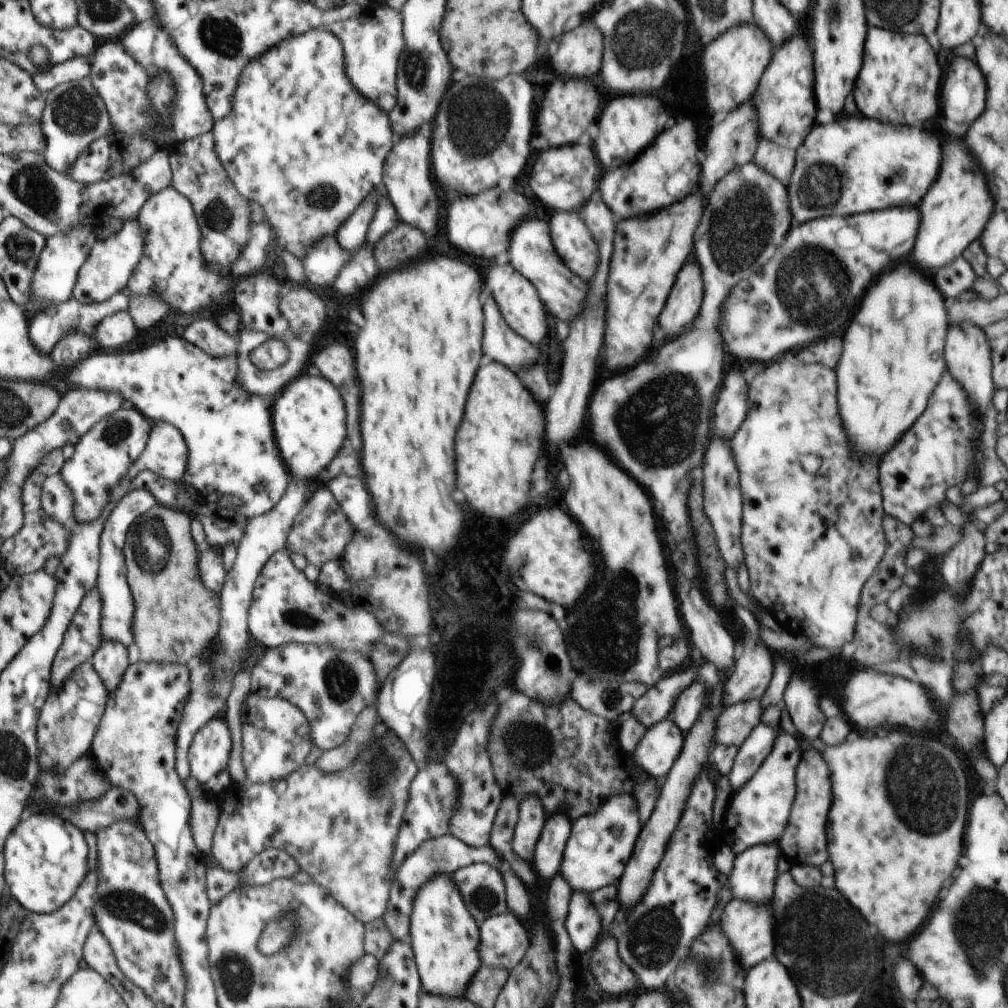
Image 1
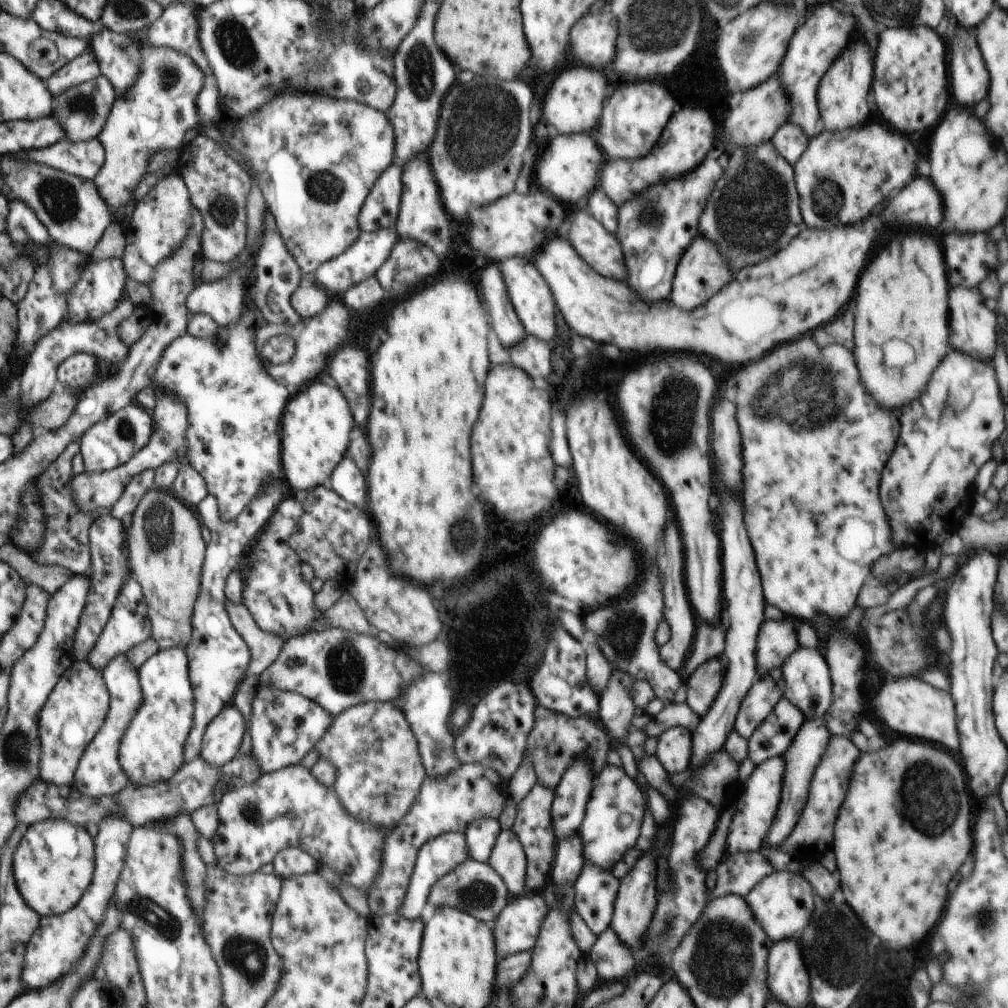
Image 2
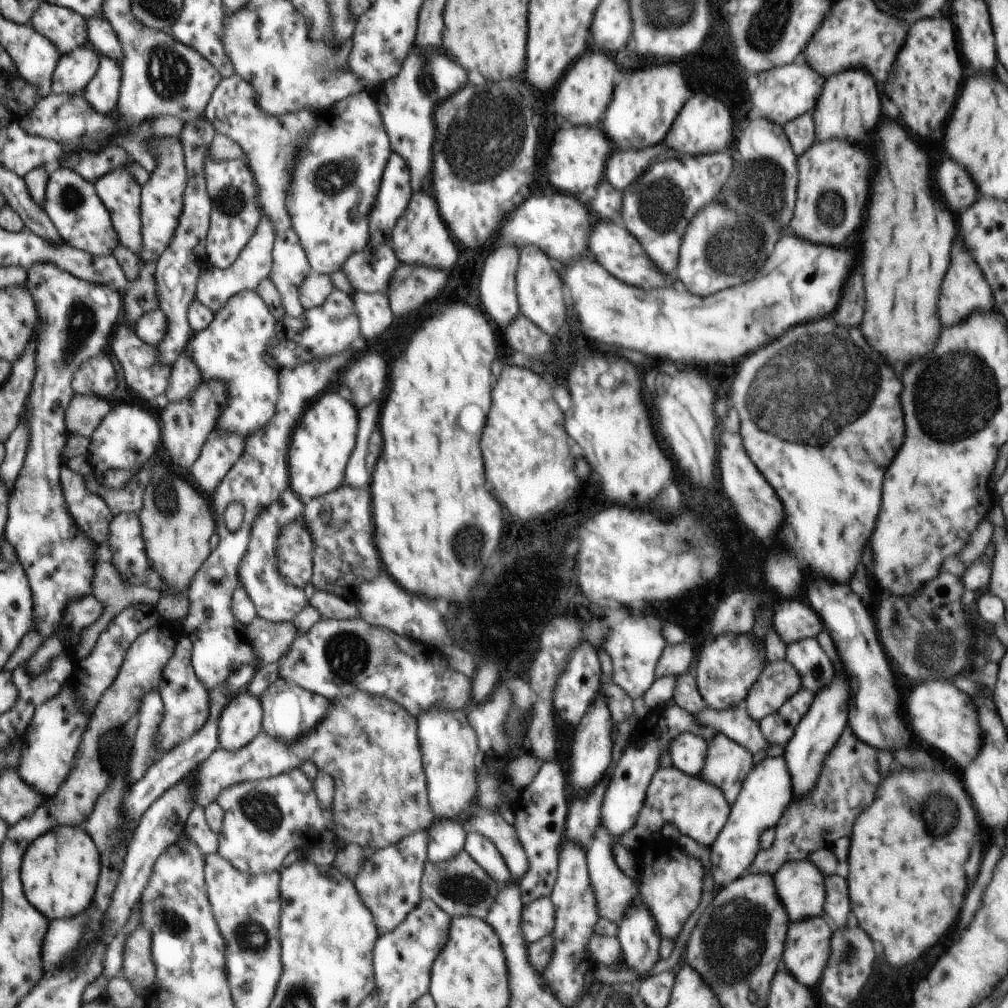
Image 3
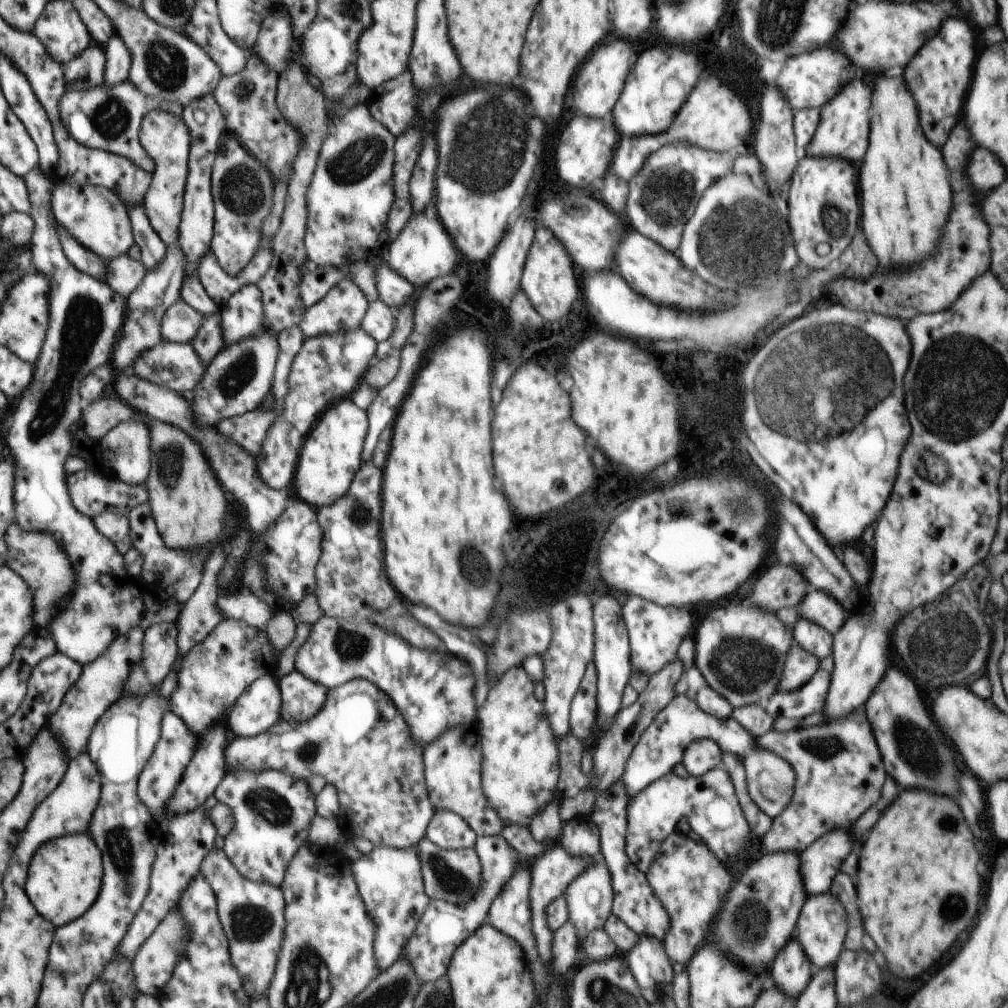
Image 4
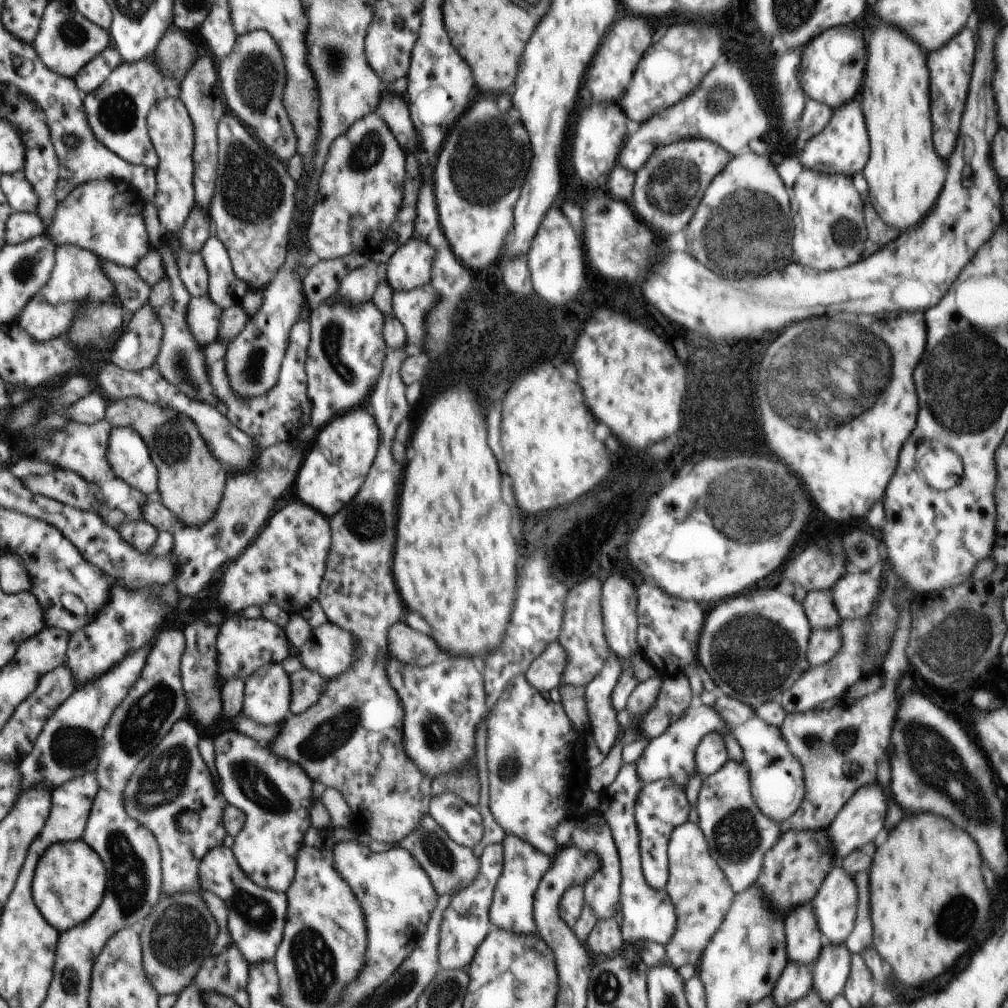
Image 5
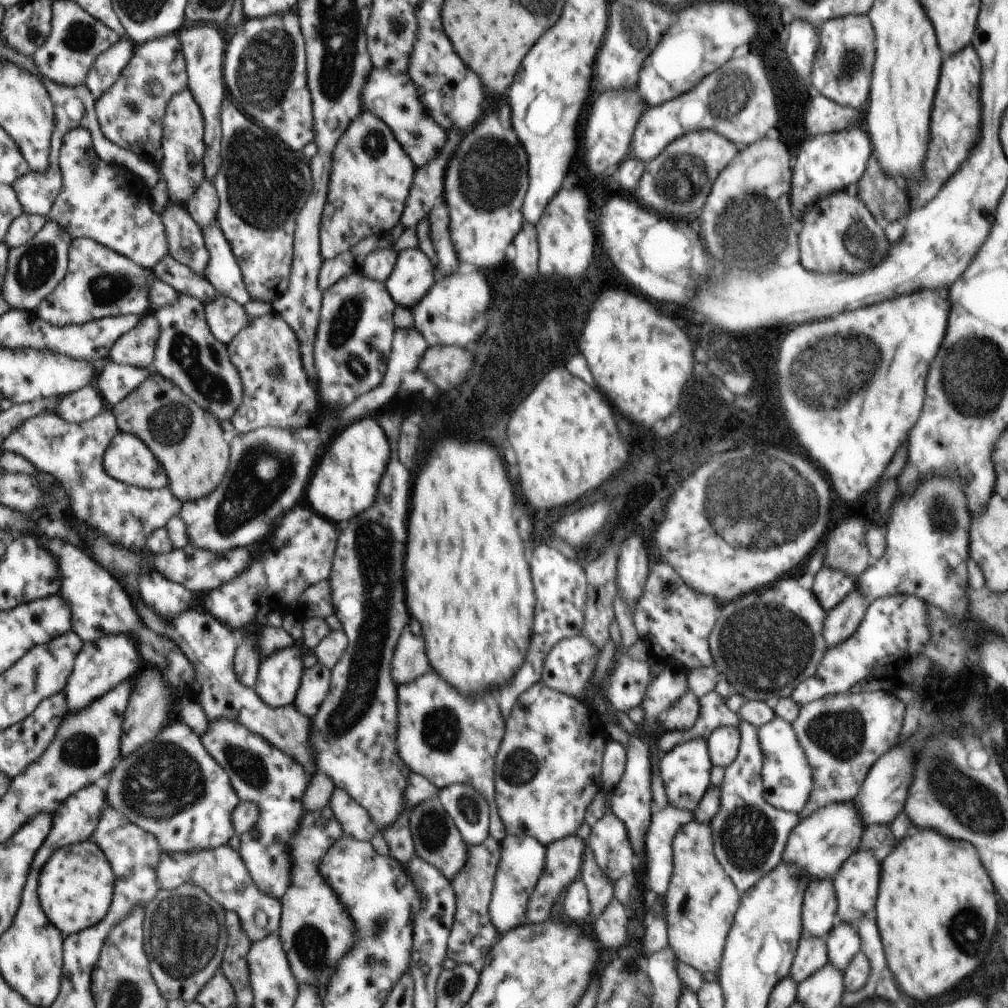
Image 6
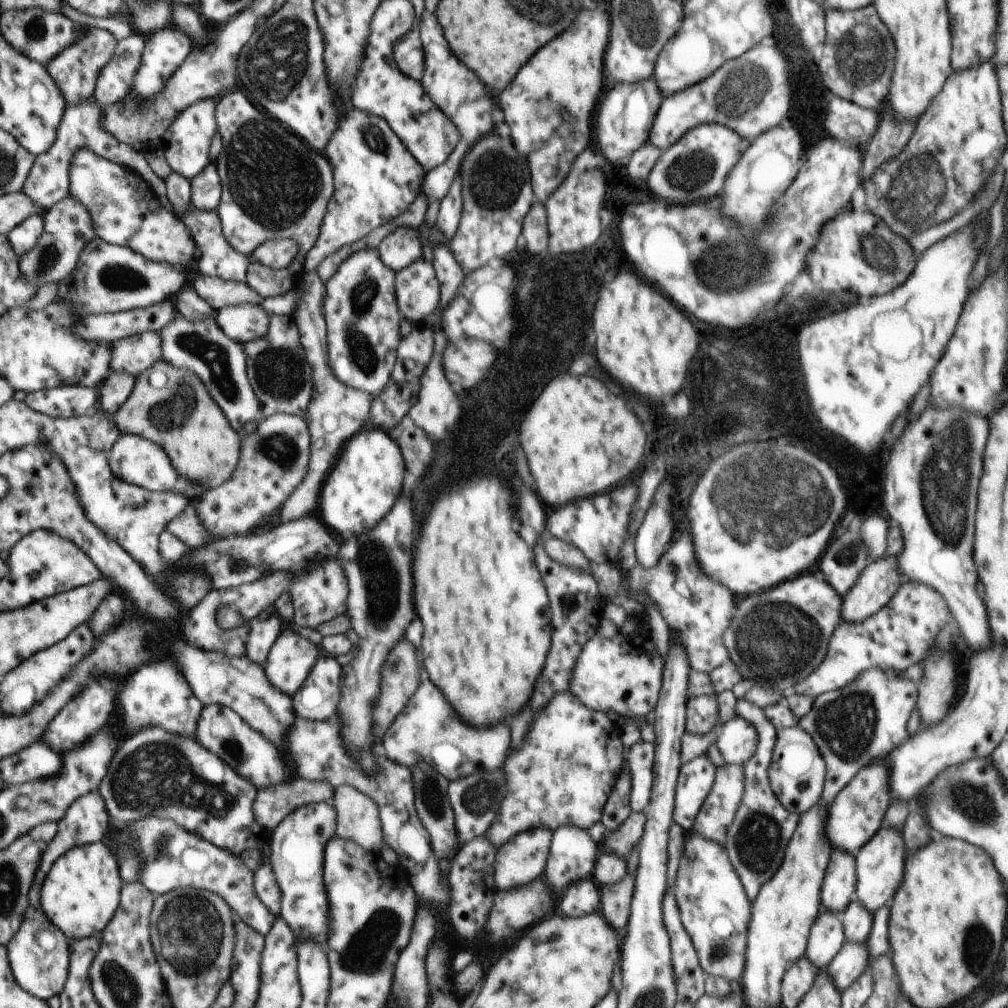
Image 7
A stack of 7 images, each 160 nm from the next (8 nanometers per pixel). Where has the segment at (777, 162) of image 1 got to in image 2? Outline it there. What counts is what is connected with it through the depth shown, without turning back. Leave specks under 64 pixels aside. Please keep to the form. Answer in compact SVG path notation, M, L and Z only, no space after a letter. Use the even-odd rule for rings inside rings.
M792 121L780 126L771 138L777 153L782 155L792 166L798 162L806 150L809 140L807 134L803 133L803 130Z

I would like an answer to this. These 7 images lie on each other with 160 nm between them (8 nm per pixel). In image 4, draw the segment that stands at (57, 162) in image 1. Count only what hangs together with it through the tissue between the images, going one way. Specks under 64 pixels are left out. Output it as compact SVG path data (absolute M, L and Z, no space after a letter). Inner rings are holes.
M116 32L105 42L105 85L115 85L129 78L132 57L126 43Z

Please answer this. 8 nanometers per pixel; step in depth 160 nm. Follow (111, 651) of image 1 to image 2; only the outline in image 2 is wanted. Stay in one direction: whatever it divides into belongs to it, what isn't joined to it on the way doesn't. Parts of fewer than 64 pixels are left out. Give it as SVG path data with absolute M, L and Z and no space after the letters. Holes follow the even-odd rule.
M120 654L112 659L101 673L109 692L109 709L102 728L84 750L73 778L74 788L88 798L115 795L130 785L129 778L120 764L118 751L127 727L143 703L143 690L137 670L127 659L126 654Z

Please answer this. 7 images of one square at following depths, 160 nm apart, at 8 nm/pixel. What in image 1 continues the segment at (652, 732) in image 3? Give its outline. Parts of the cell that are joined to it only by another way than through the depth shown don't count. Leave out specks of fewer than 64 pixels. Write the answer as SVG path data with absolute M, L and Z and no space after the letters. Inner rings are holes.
M612 794L595 813L573 821L560 868L560 874L570 884L571 892L591 894L596 888L608 884L616 886L626 868L626 862L632 856L640 826L638 806L630 794Z

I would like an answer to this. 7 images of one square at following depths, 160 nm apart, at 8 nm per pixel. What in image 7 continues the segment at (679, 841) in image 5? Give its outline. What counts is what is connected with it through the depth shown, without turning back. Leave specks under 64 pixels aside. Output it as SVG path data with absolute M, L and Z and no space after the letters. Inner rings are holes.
M687 833L673 890L683 927L692 939L705 974L740 981L746 966L752 902L724 846Z

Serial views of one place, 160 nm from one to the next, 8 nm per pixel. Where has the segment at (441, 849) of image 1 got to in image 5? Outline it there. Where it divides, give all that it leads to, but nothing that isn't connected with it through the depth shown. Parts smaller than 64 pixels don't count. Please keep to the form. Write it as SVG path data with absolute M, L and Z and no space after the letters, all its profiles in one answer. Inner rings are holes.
M445 791L433 795L429 804L432 818L459 845L473 849L484 834L482 815L461 796Z

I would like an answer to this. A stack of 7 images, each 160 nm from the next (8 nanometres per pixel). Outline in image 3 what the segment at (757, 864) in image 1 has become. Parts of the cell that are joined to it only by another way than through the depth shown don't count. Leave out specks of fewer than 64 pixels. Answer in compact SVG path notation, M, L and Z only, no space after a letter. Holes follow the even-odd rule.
M824 630L818 634L818 640L822 644L822 648L826 650L826 654L830 656L830 660L834 662L834 678L828 684L828 688L820 690L820 694L816 694L816 700L812 702L808 714L802 718L802 722L795 728L793 737L789 740L785 759L789 766L793 782L793 800L801 799L807 795L811 788L814 788L814 782L818 780L822 763L825 756L828 756L830 746L836 744L836 740L842 734L842 728L846 726L846 714L848 714L848 696L850 696L850 688L848 688L848 676L842 674L840 668L840 660L838 660L838 650L834 648L834 640L830 638L830 634Z

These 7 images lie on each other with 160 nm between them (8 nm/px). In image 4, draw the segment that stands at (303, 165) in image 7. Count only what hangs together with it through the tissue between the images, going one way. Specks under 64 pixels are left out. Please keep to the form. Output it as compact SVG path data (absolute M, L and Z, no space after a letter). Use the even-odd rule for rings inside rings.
M224 130L219 138L219 150L220 147L211 172L215 221L210 250L224 272L236 276L242 269L248 268L256 252L264 248L265 234L261 228L274 204L276 182L271 172L232 133Z

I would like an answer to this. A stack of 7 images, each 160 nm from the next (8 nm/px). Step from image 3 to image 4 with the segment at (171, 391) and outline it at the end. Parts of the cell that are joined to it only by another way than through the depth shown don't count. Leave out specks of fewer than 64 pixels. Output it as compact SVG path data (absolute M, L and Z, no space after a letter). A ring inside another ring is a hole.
M217 310L214 314L210 314L210 316L204 319L198 334L190 344L194 345L195 351L200 355L200 358L206 366L225 348L220 310Z

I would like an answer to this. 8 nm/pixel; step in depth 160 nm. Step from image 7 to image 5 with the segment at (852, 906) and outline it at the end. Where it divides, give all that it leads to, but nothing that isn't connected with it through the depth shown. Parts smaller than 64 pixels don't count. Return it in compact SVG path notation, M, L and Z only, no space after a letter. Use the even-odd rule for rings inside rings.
M826 941L822 947L819 957L813 964L813 988L830 1006L835 996L843 992L848 975L851 971L851 952L845 943L839 945L828 944Z

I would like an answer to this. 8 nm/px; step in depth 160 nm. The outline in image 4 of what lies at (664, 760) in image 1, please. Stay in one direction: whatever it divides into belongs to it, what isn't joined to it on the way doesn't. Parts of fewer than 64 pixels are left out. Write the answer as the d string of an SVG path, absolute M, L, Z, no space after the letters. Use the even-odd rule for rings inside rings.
M712 739L695 740L686 747L682 762L689 774L697 777L722 765L724 749Z

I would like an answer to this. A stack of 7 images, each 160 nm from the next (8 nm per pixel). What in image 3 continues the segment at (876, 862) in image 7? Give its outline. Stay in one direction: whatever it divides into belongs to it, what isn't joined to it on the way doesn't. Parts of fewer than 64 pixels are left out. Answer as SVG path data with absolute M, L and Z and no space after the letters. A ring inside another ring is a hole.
M824 915L808 917L796 922L790 922L785 938L782 964L794 975L794 978L804 986L818 984L826 968L831 953L831 938L833 931L826 923Z

